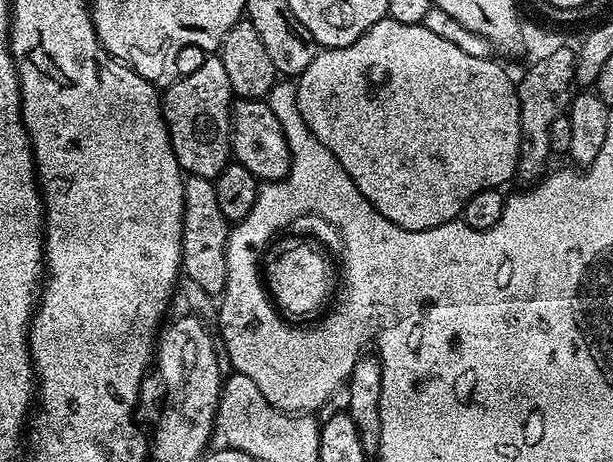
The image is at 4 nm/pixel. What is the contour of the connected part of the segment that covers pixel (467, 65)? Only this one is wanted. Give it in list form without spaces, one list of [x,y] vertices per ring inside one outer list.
[[[385,16],[379,23],[375,23],[355,43],[338,49],[322,48],[311,59],[311,63],[296,78],[297,106],[303,123],[339,159],[343,171],[351,175],[355,187],[369,200],[391,223],[403,227],[407,231],[427,231],[431,227],[439,227],[448,221],[458,220],[464,214],[467,199],[484,189],[501,189],[509,180],[514,180],[517,171],[517,160],[521,150],[521,124],[519,123],[519,103],[514,78],[505,74],[501,65],[496,65],[496,60],[484,57],[475,59],[475,55],[467,55],[455,47],[455,43],[447,43],[440,35],[427,31],[422,23],[399,23],[391,16]]]

